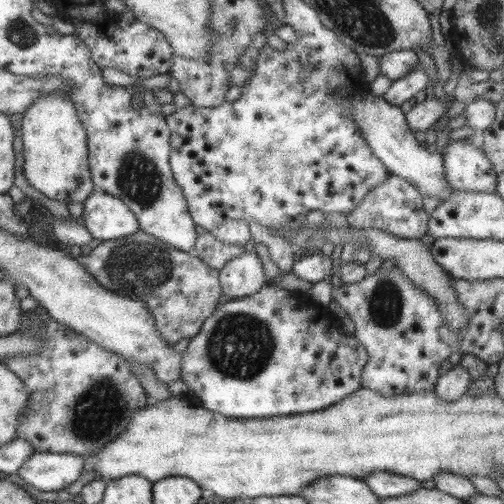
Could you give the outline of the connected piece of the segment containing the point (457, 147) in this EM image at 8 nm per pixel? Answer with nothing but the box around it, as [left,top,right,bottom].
[442,138,496,193]

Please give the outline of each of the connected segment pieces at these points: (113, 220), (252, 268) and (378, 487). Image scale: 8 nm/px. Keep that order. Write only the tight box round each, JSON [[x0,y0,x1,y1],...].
[[82,191,138,240],[218,251,269,299],[360,470,421,498]]

